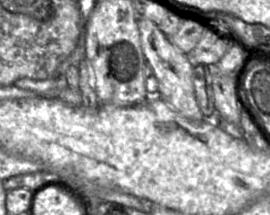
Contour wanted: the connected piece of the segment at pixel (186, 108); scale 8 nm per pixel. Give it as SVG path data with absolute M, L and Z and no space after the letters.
M138 17L137 26L146 63L153 69L158 81L160 98L183 117L194 122L202 122L205 117L195 97L194 67L189 62L187 55L171 43L169 38L153 21L145 17Z

